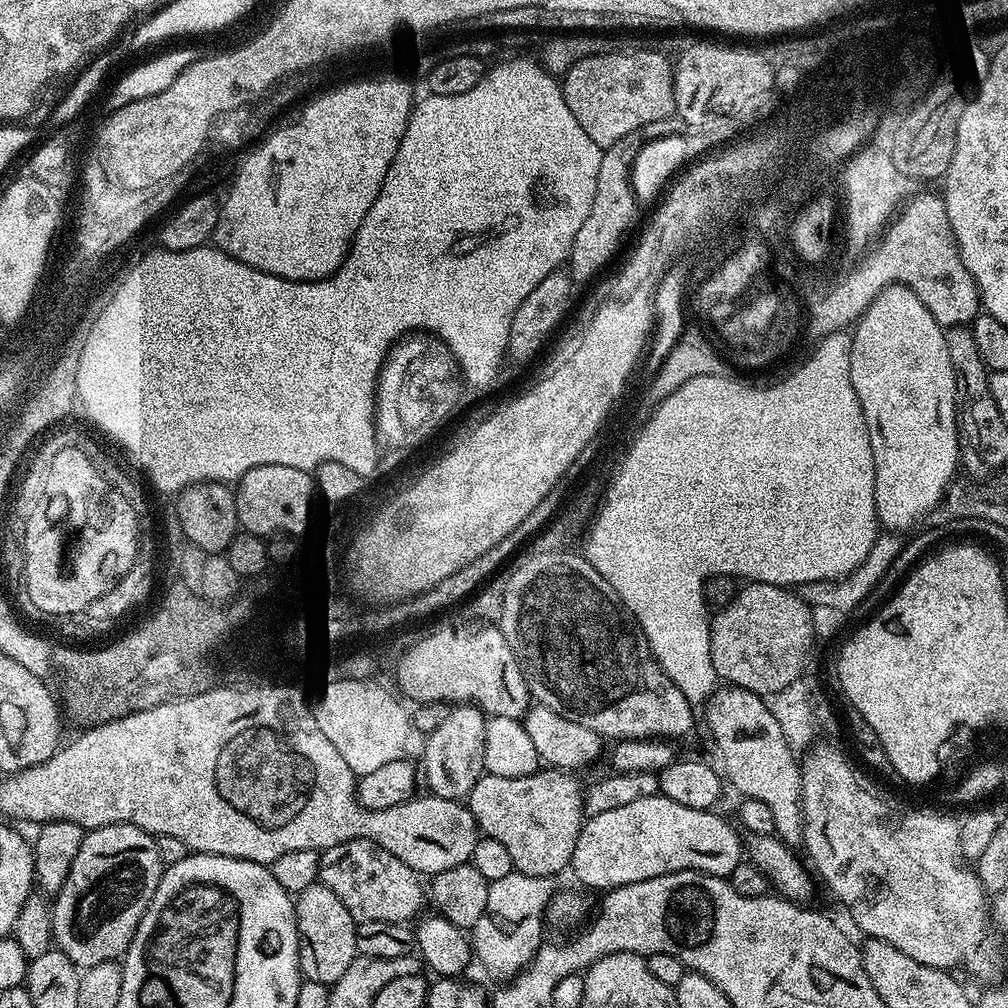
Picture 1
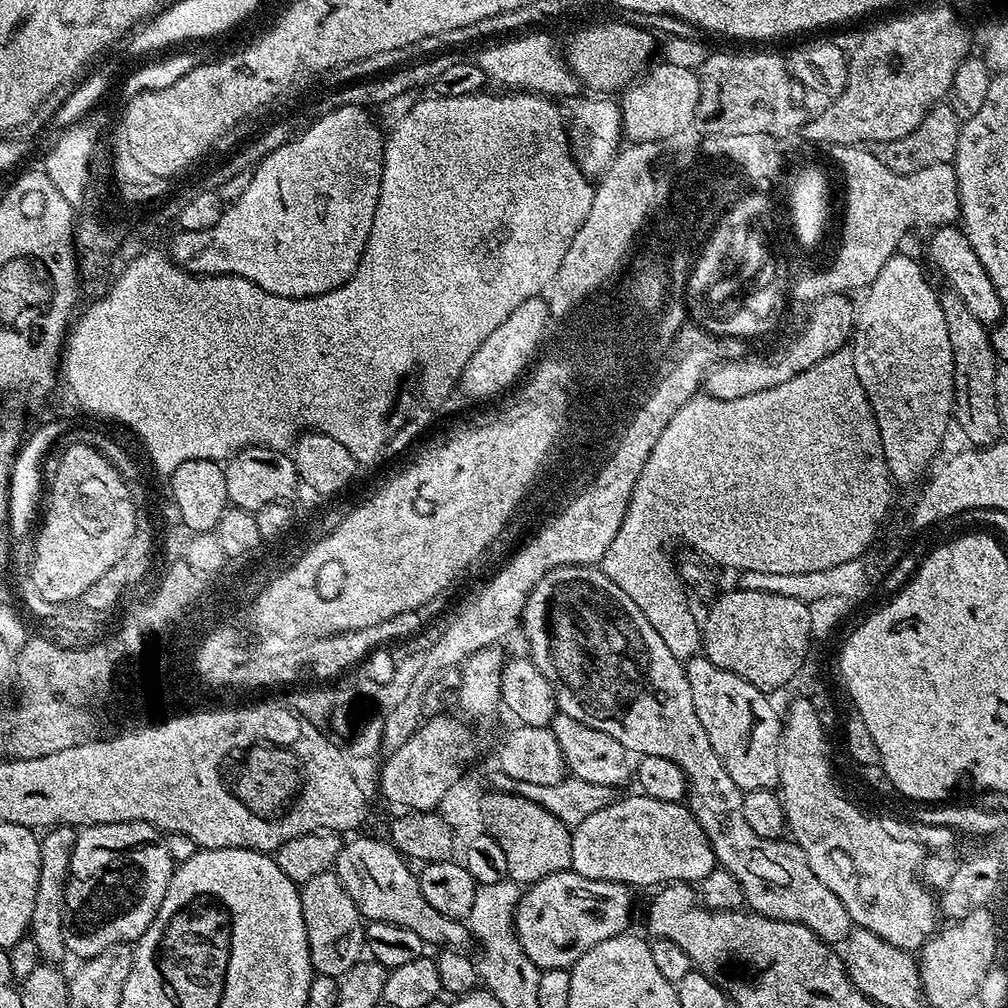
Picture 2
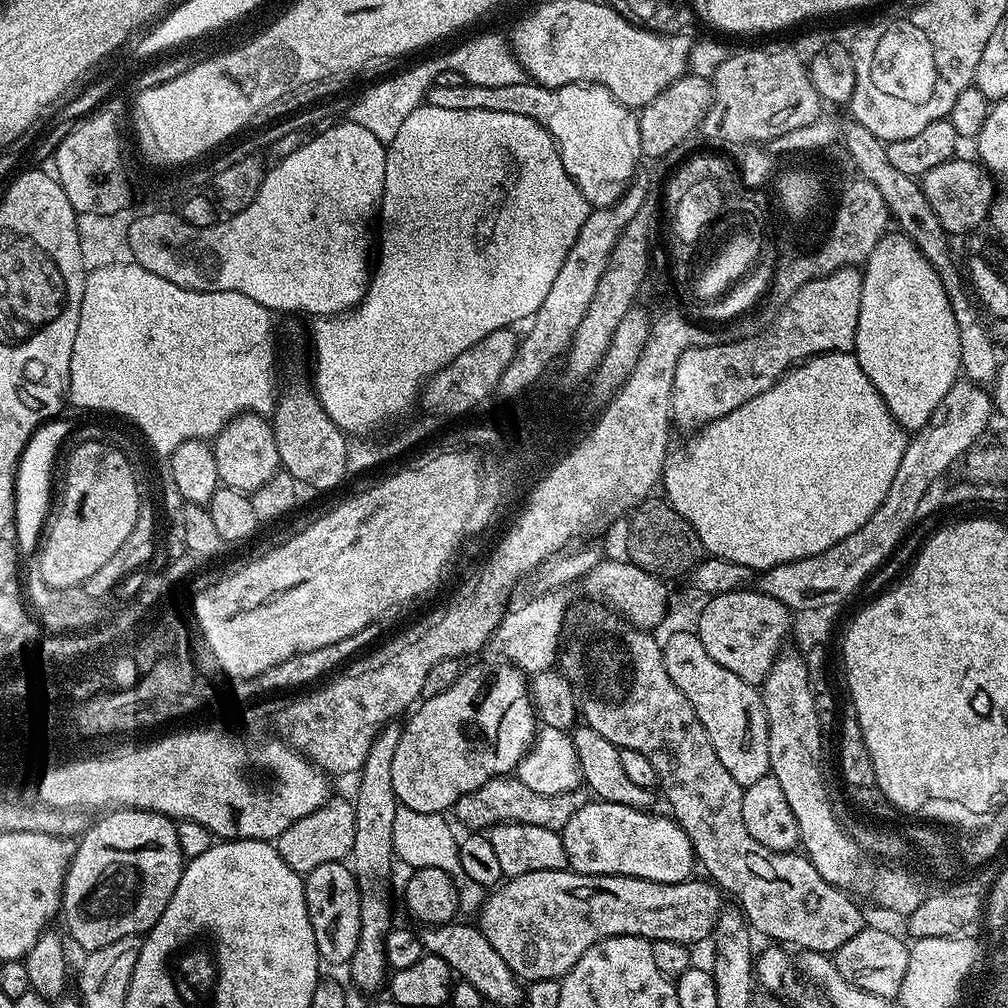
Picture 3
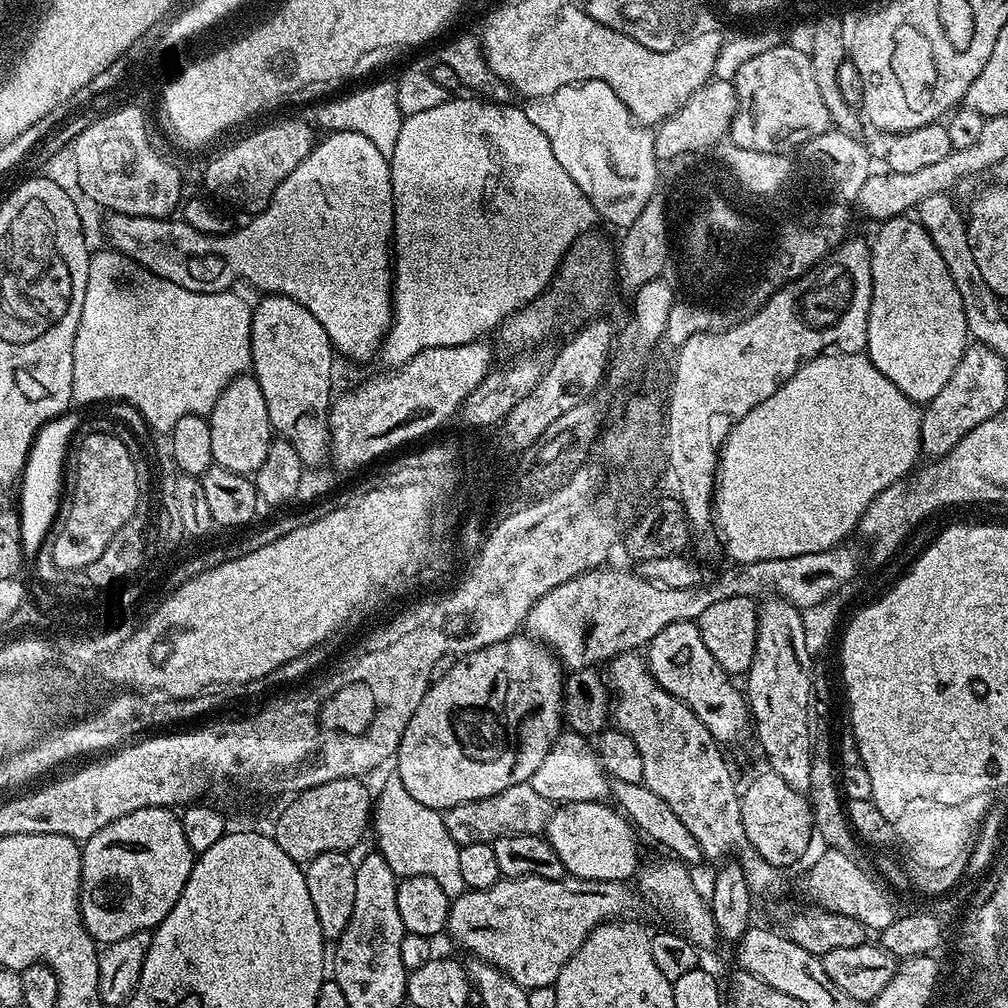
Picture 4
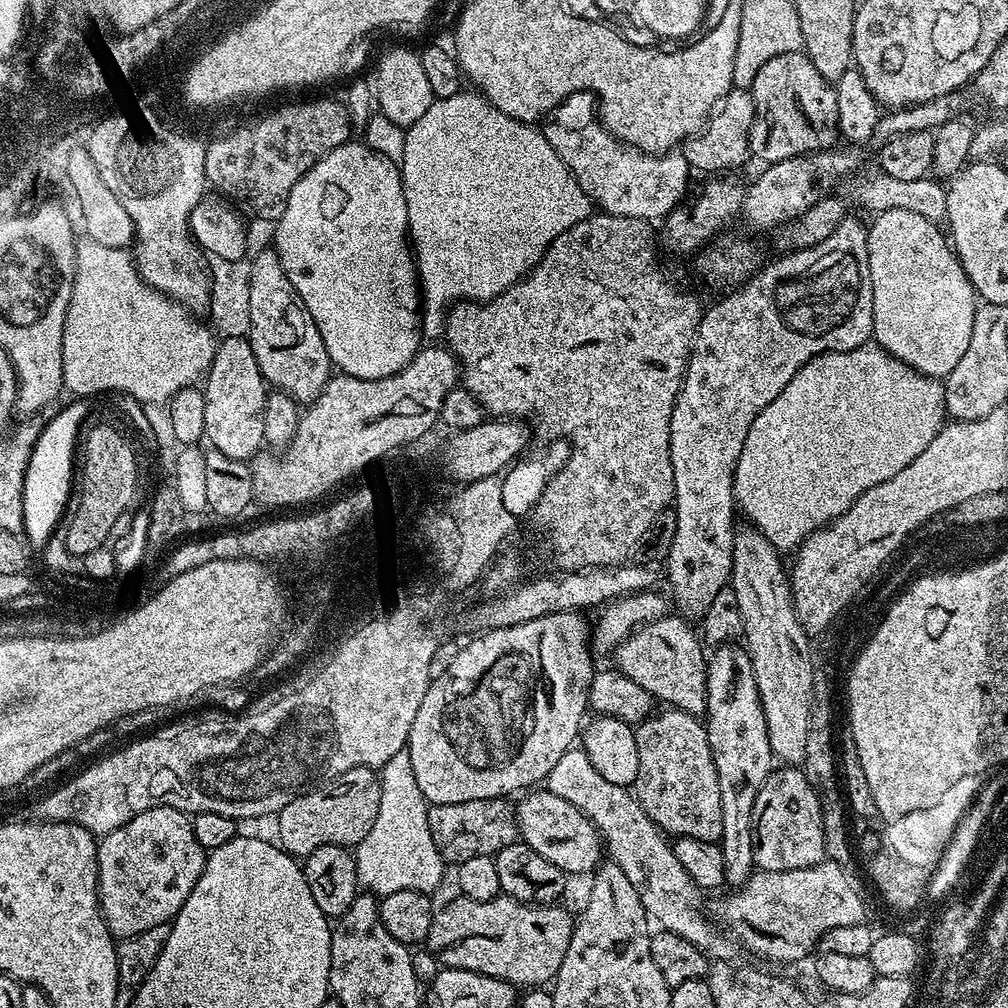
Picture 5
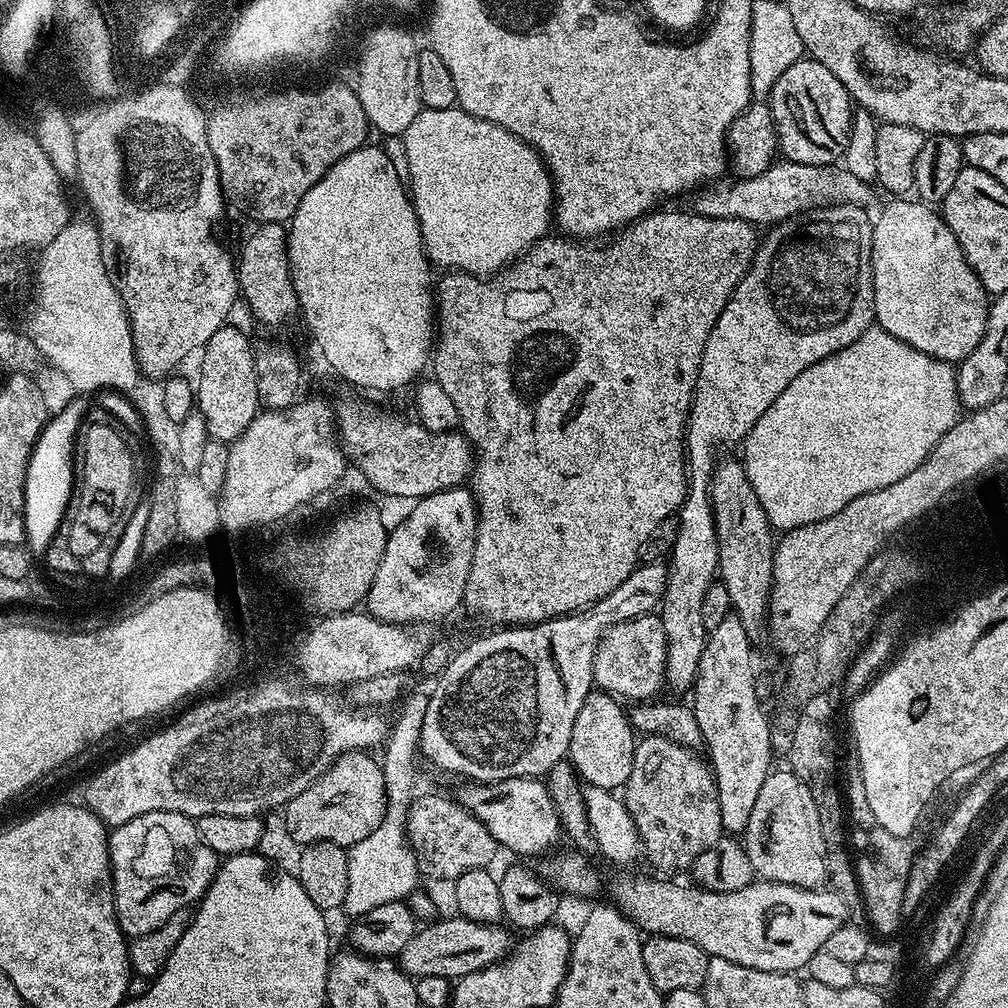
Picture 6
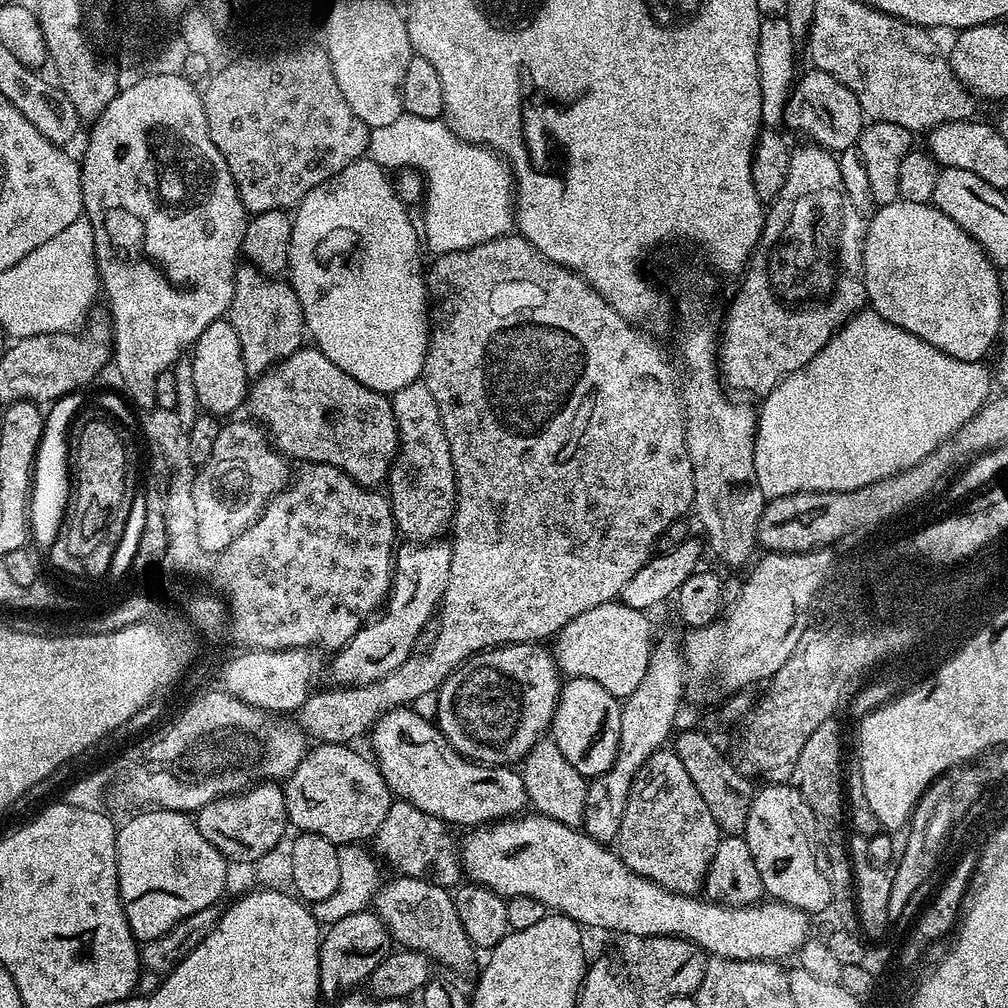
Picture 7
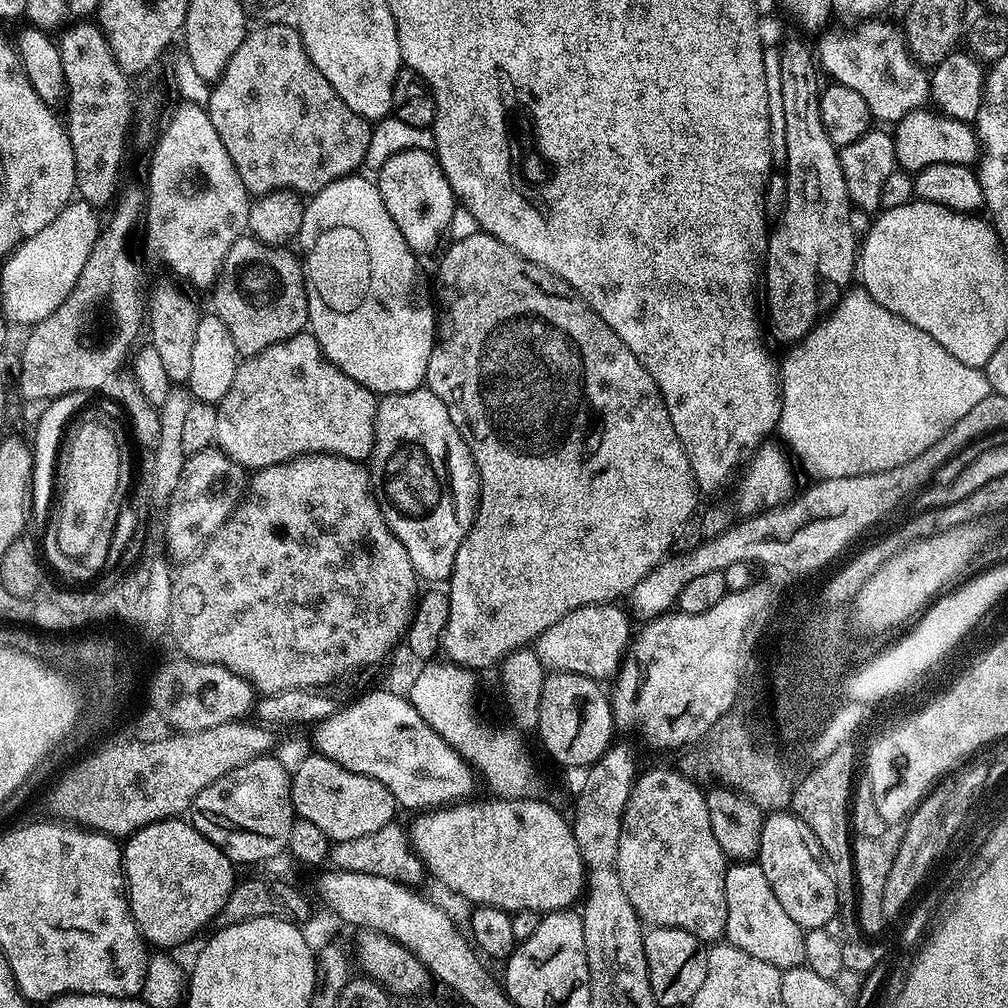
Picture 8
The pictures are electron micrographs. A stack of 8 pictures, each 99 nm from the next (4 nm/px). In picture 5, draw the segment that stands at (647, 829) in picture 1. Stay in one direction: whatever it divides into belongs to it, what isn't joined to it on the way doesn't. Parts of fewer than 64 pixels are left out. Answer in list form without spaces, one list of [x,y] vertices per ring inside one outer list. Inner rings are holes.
[[[540,790],[529,791],[523,797],[525,800],[515,805],[516,824],[520,828],[519,839],[528,844],[534,854],[542,854],[546,862],[554,862],[554,866],[566,874],[591,873],[601,863],[602,841],[590,818],[586,818],[578,806],[570,806],[566,798],[558,798],[558,794],[547,790],[536,791]]]

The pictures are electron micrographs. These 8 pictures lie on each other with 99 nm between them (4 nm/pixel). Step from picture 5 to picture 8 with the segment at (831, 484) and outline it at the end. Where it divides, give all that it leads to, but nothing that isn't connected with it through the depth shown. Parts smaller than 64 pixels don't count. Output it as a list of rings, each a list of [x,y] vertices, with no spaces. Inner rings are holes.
[[[863,286],[853,287],[787,352],[788,357],[778,368],[778,436],[788,443],[787,451],[792,451],[817,481],[850,478],[902,466],[902,462],[910,462],[910,458],[918,458],[922,450],[934,446],[958,418],[970,414],[973,406],[993,393],[983,368],[966,366],[966,362],[958,362],[954,354],[946,354],[926,330],[918,330],[918,326],[874,302]]]

